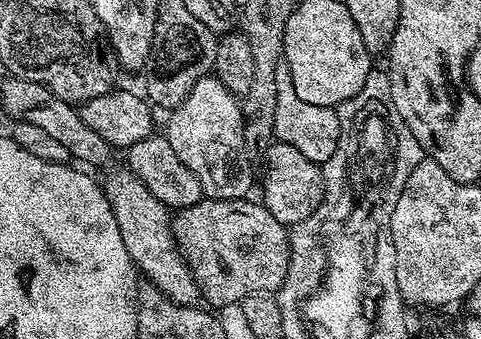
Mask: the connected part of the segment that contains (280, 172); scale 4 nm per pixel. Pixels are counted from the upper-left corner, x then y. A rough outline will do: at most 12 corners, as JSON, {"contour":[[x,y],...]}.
{"contour":[[267,146],[261,204],[285,226],[323,203],[323,170],[297,147]]}

